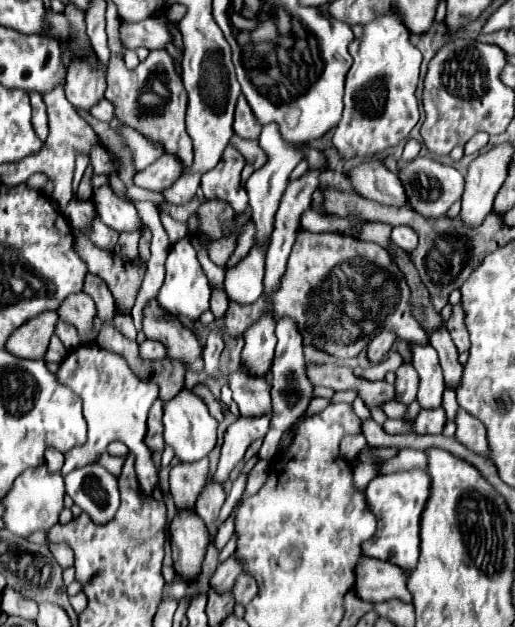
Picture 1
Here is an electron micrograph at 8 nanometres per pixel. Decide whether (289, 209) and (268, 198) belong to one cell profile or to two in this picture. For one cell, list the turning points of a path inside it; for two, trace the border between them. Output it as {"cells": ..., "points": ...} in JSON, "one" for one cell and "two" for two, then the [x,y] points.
{"cells":"two","points":[[266,248],[270,243],[274,229],[275,215],[277,214],[283,193],[290,181]]}

